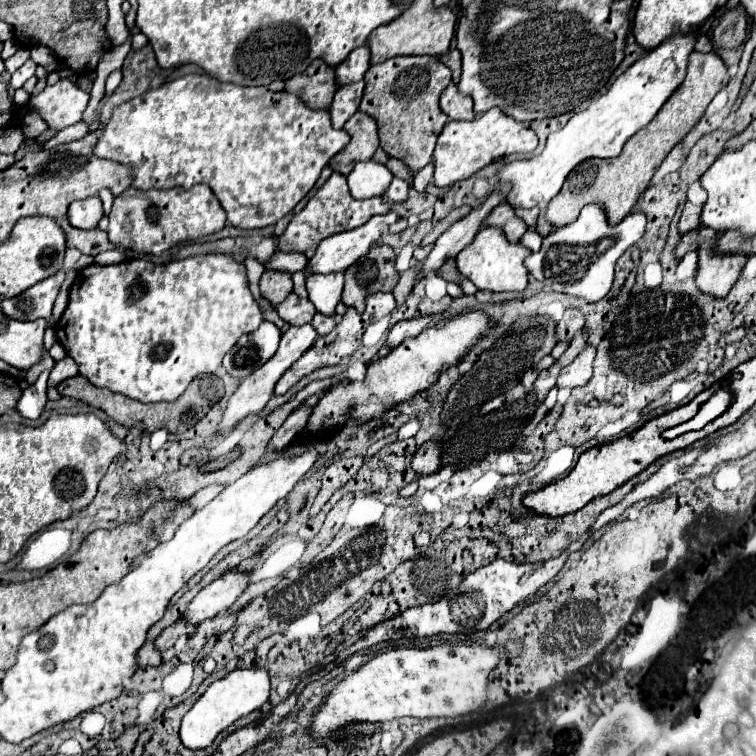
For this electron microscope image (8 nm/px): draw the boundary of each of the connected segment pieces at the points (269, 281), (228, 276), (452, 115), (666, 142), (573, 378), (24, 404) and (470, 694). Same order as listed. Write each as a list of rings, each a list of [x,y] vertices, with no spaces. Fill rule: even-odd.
[[[266,269],[260,277],[260,291],[272,305],[278,305],[292,293],[292,273]]]
[[[214,253],[214,255],[196,255],[196,257],[188,257],[188,259],[180,259],[180,261],[170,261],[166,265],[154,265],[148,261],[124,261],[120,265],[106,265],[106,267],[104,265],[88,265],[86,269],[82,269],[78,273],[74,285],[70,287],[68,307],[62,313],[58,327],[54,327],[54,331],[56,331],[58,343],[64,345],[64,349],[68,351],[68,355],[72,359],[76,359],[76,363],[80,367],[80,375],[84,375],[92,385],[110,389],[112,393],[122,393],[122,395],[136,399],[140,403],[160,403],[160,401],[178,399],[186,391],[186,387],[192,383],[194,377],[198,377],[202,373],[216,371],[222,363],[222,357],[236,345],[236,341],[242,335],[252,333],[260,323],[262,323],[262,313],[248,289],[246,265],[236,261],[230,255]]]
[[[454,83],[448,85],[448,89],[440,97],[440,109],[448,115],[448,119],[474,119],[472,111],[472,97],[462,95]]]
[[[694,51],[688,59],[686,77],[680,83],[680,87],[676,89],[676,93],[672,93],[672,97],[668,99],[668,105],[664,105],[664,109],[644,129],[640,129],[640,133],[636,133],[636,137],[630,137],[626,141],[620,157],[582,161],[570,173],[570,177],[564,181],[562,191],[546,207],[544,219],[552,227],[562,227],[562,225],[572,223],[584,205],[596,203],[606,211],[608,223],[618,225],[630,213],[630,209],[636,205],[638,197],[644,193],[652,175],[656,173],[660,163],[666,159],[666,155],[672,151],[672,147],[676,143],[680,143],[684,139],[684,135],[698,123],[698,119],[702,117],[702,113],[708,107],[708,103],[712,101],[712,97],[726,83],[728,83],[728,73],[726,73],[726,65],[722,63],[722,59],[714,51],[710,51],[710,53]]]
[[[586,347],[570,365],[566,365],[558,379],[556,379],[556,387],[564,389],[564,387],[580,387],[584,383],[588,383],[590,379],[590,371],[592,371],[592,361],[594,361],[596,349],[594,347]]]
[[[42,371],[40,377],[36,379],[36,383],[32,383],[20,397],[16,409],[20,411],[22,417],[28,419],[38,419],[44,405],[46,405],[46,381],[48,381],[48,371]]]
[[[438,645],[430,649],[392,649],[372,657],[358,671],[348,675],[336,689],[330,693],[328,701],[320,705],[318,713],[312,719],[312,735],[330,735],[338,727],[344,727],[350,721],[390,721],[396,717],[466,717],[478,711],[488,701],[486,679],[488,673],[496,667],[500,651],[496,647],[472,647],[472,645]]]

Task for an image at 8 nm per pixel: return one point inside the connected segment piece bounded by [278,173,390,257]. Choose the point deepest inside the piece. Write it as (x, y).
(332, 209)

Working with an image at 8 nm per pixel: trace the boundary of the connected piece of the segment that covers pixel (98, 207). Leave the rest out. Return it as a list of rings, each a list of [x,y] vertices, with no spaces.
[[[96,195],[88,197],[88,199],[74,201],[68,207],[68,219],[78,229],[94,229],[102,215],[104,215],[102,203],[100,203],[100,199]]]

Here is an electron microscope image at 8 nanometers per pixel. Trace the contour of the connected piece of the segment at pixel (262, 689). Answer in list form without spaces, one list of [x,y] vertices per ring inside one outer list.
[[[236,669],[226,677],[208,685],[204,695],[192,705],[192,709],[182,717],[180,741],[188,749],[206,749],[212,745],[216,735],[230,727],[240,717],[250,715],[260,709],[270,695],[270,679],[264,669]]]

